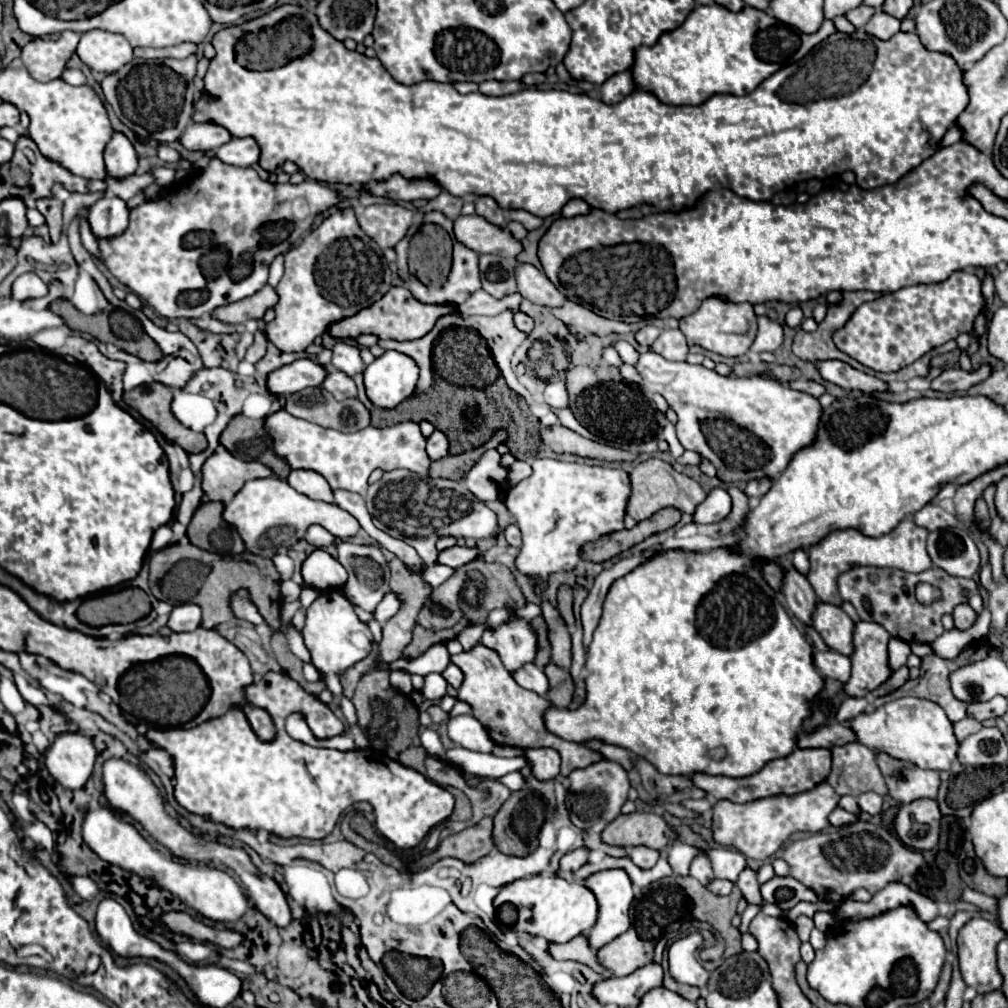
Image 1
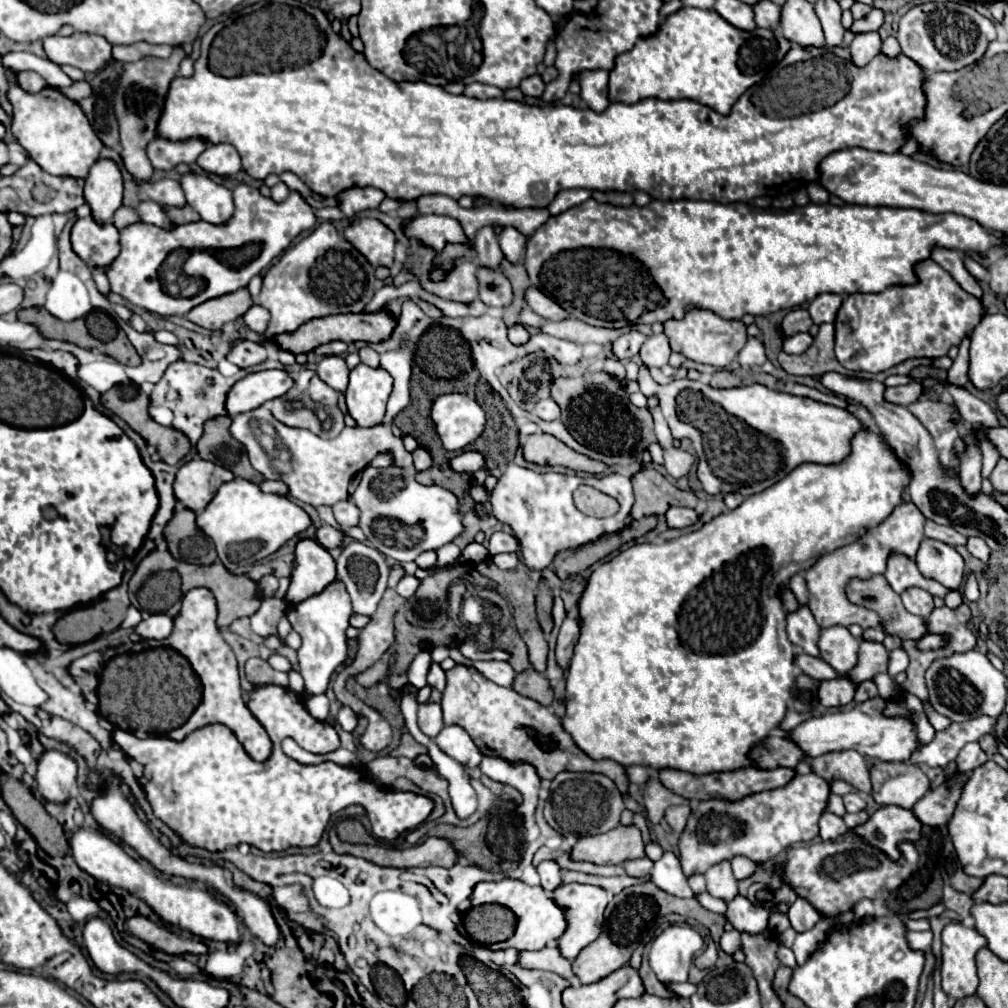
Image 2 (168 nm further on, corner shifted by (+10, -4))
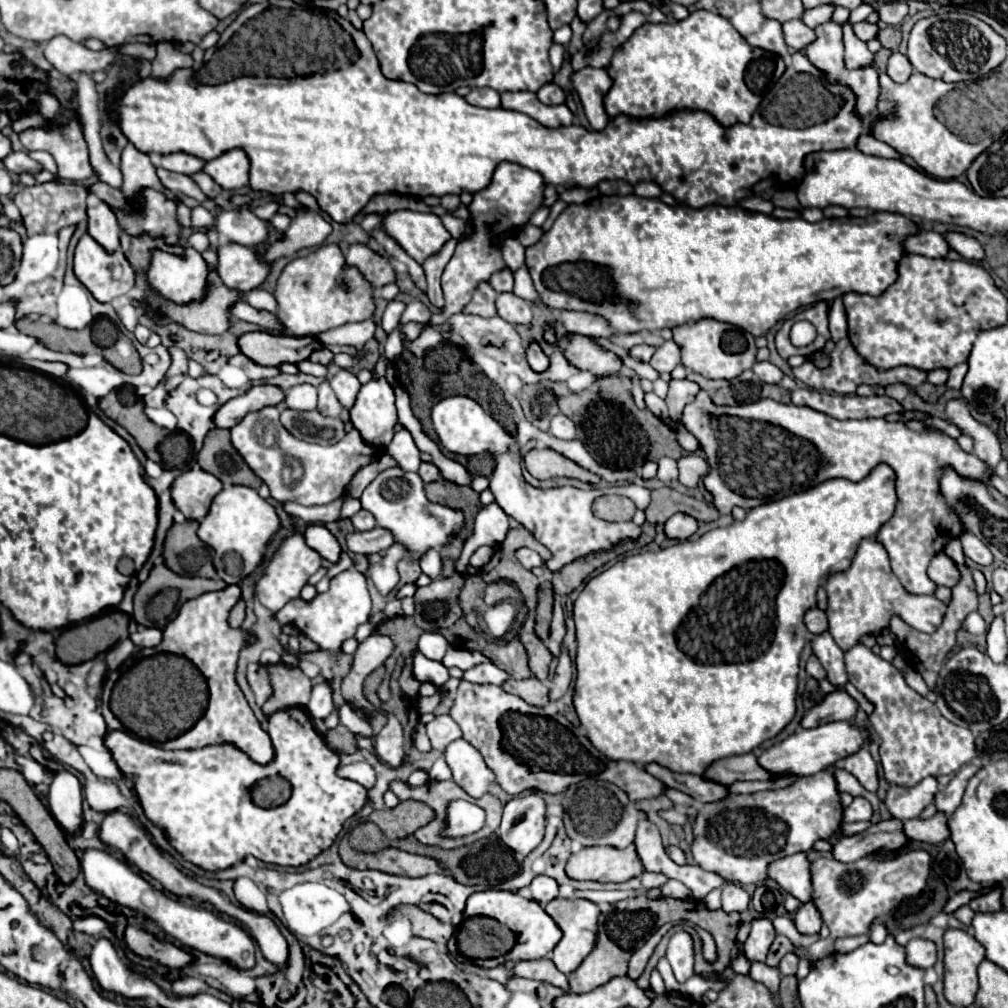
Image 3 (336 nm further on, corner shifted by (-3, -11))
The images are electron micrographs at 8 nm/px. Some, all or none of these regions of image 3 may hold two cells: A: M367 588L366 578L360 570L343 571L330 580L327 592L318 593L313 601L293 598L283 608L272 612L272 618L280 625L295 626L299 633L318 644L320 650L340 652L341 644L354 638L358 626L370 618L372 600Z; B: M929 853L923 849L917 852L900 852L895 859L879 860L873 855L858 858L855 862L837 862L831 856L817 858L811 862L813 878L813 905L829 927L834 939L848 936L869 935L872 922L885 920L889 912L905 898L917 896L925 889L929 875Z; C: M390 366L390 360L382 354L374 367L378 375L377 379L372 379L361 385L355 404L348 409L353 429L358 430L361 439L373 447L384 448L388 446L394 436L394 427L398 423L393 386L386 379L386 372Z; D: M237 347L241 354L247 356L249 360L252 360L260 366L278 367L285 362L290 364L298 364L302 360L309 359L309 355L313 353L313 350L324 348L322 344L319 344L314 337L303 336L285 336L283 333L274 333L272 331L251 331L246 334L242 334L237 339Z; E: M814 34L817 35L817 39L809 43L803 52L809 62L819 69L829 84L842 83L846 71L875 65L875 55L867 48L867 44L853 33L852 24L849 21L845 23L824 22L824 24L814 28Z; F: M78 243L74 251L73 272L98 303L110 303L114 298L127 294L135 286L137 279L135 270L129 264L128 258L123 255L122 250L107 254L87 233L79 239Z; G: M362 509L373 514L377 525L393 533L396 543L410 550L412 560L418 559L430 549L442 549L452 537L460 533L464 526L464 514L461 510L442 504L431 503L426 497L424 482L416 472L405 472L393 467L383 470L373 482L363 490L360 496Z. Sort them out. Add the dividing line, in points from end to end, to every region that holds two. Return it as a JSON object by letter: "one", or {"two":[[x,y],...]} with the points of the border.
{"A":"one","B":"one","C":"one","D":"one","E":{"two":[[842,23],[843,63],[846,70]]},"F":"one","G":"one"}

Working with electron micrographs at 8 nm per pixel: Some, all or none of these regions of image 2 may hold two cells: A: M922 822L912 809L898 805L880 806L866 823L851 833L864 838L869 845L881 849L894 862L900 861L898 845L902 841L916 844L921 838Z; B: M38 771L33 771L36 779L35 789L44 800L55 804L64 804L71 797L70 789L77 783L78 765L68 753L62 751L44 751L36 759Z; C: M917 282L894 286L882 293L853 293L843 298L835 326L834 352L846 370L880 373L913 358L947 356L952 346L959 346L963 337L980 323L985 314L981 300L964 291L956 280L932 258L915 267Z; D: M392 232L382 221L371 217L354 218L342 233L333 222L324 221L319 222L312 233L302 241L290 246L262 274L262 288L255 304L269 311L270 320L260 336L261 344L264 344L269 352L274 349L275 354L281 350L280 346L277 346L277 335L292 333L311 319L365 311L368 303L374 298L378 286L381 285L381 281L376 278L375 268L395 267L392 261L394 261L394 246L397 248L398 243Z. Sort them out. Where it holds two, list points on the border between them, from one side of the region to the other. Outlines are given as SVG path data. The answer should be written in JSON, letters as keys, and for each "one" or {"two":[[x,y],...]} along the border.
{"A":"one","B":"one","C":"one","D":{"two":[[342,233],[358,251],[375,267]]}}

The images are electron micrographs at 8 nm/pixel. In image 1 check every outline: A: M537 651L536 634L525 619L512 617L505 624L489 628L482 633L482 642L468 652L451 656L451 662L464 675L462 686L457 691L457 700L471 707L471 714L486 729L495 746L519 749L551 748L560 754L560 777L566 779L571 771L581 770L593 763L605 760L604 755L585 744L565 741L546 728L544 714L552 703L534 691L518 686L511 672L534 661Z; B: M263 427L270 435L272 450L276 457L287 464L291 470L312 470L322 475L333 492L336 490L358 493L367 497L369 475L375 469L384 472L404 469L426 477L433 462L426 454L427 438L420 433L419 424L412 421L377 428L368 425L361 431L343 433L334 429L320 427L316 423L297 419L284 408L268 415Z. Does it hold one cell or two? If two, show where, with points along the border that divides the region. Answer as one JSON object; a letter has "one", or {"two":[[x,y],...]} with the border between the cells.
{"A":{"two":[[481,642],[497,655],[503,666],[510,672]]},"B":"one"}

